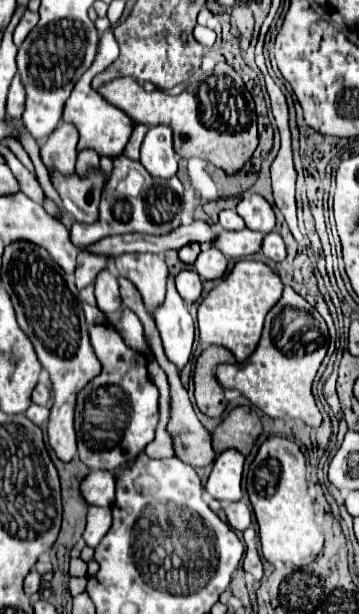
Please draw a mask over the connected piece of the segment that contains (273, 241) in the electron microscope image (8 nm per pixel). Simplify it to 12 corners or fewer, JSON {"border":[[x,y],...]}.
{"border":[[277,232],[265,236],[261,250],[275,262],[285,260],[285,244]]}

